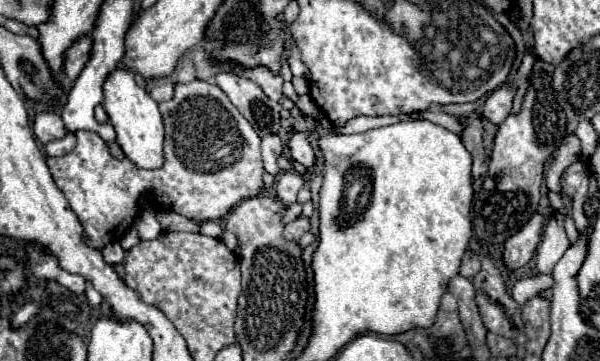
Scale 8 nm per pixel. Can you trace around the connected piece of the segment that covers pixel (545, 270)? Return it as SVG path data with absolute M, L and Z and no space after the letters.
M555 212L553 216L549 216L543 232L543 240L537 248L537 256L535 256L537 270L541 274L551 274L567 248L569 248L569 240L563 230L563 216Z

